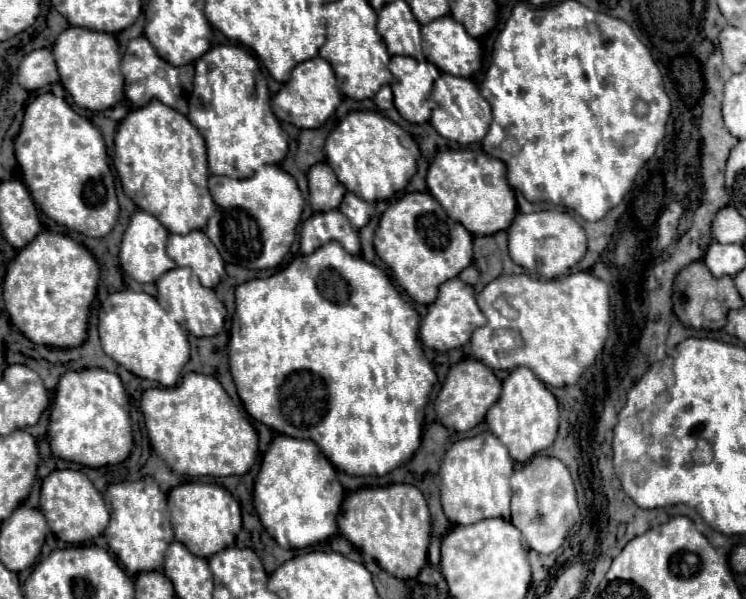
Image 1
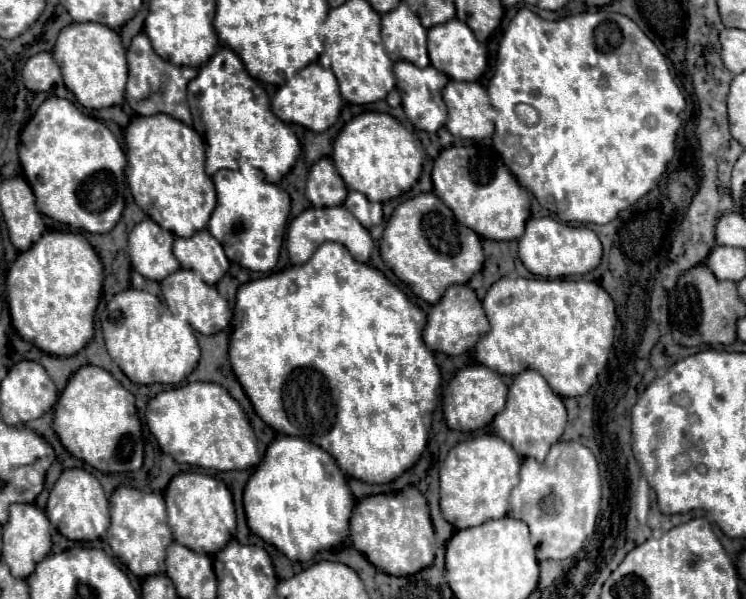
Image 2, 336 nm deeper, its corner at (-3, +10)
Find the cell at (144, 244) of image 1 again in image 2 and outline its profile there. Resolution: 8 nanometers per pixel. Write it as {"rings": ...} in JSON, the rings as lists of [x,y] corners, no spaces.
{"rings":[[[152,219],[140,221],[128,237],[128,253],[132,267],[152,281],[162,281],[178,271],[178,259],[172,255],[174,235],[164,231]]]}

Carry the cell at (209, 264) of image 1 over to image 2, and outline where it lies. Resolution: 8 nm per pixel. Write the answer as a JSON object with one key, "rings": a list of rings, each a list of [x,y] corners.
{"rings":[[[206,229],[188,239],[176,237],[174,255],[182,269],[198,273],[208,285],[216,285],[230,267],[222,245]]]}

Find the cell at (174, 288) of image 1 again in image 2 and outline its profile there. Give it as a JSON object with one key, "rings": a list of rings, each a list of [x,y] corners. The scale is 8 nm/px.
{"rings":[[[178,269],[170,277],[166,277],[160,283],[160,287],[162,287],[162,295],[166,299],[166,305],[168,305],[170,313],[186,319],[198,333],[214,335],[214,333],[226,329],[230,325],[232,311],[228,309],[228,303],[218,295],[218,291],[212,285],[206,285],[194,271]]]}

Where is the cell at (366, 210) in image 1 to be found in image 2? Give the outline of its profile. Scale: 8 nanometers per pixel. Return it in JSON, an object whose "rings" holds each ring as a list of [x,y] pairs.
{"rings":[[[350,191],[344,205],[346,205],[346,209],[350,209],[350,213],[354,213],[354,217],[358,217],[358,221],[362,221],[362,225],[366,225],[366,229],[383,221],[382,204],[368,201],[358,191]]]}

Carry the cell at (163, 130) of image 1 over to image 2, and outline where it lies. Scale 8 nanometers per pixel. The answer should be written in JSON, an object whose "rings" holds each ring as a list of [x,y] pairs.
{"rings":[[[170,115],[134,117],[126,127],[126,179],[136,205],[176,237],[192,237],[208,225],[216,205],[212,179],[204,171],[204,141]]]}

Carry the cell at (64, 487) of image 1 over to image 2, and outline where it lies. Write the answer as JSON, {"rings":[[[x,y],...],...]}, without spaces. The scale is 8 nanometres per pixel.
{"rings":[[[66,469],[60,479],[56,481],[54,489],[50,491],[46,515],[50,523],[70,541],[94,541],[104,537],[108,525],[110,525],[110,513],[108,513],[108,499],[104,495],[104,489],[100,481],[84,471],[84,469]]]}

